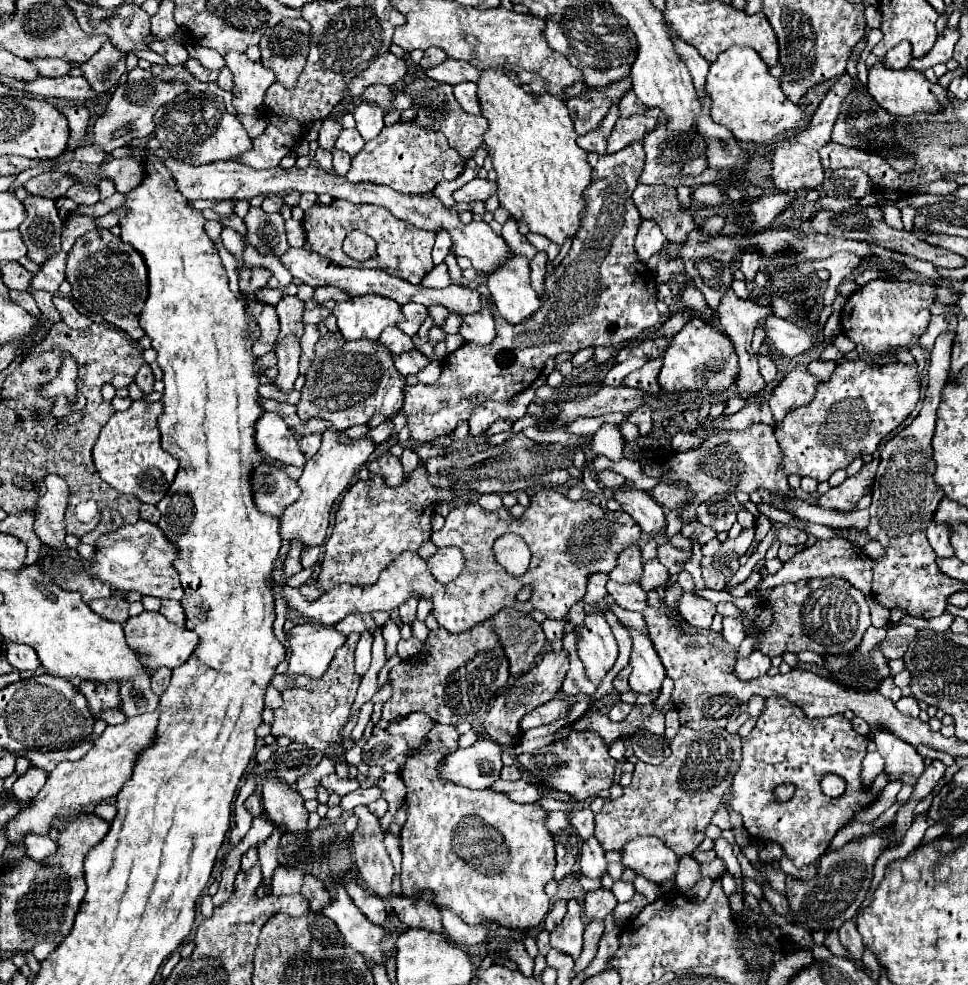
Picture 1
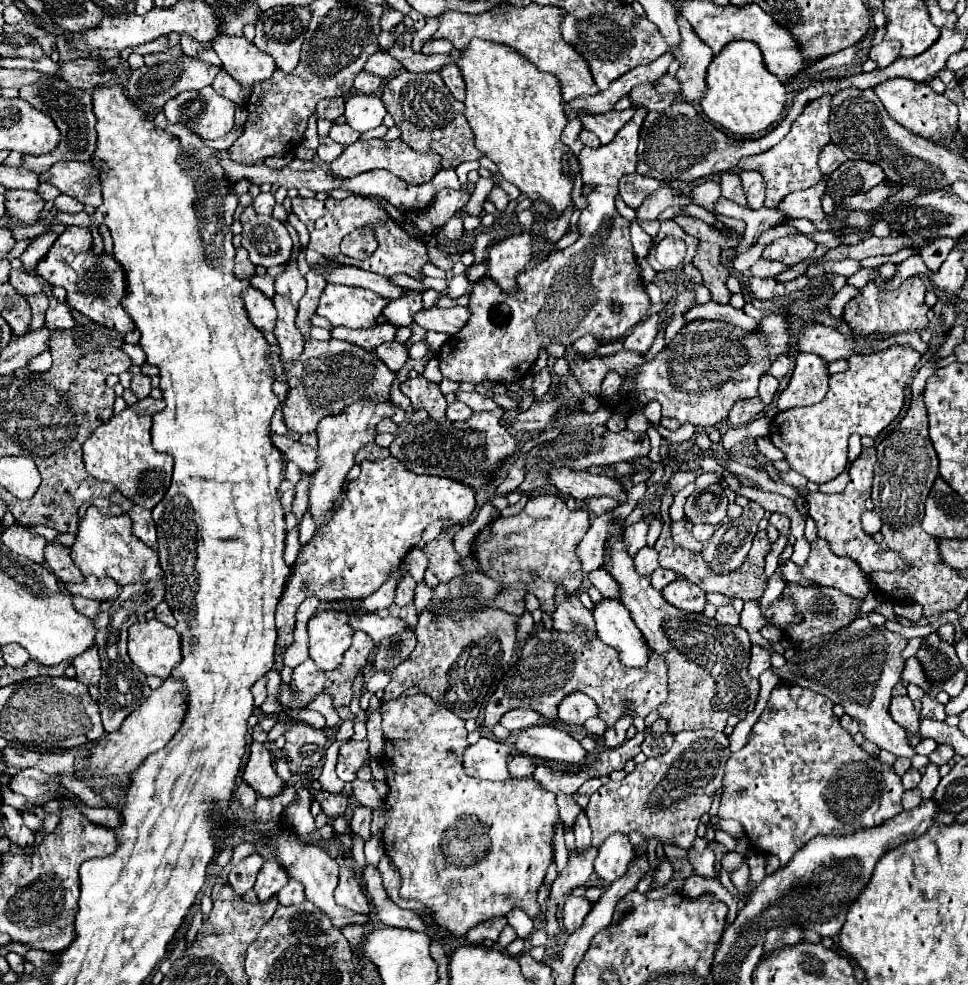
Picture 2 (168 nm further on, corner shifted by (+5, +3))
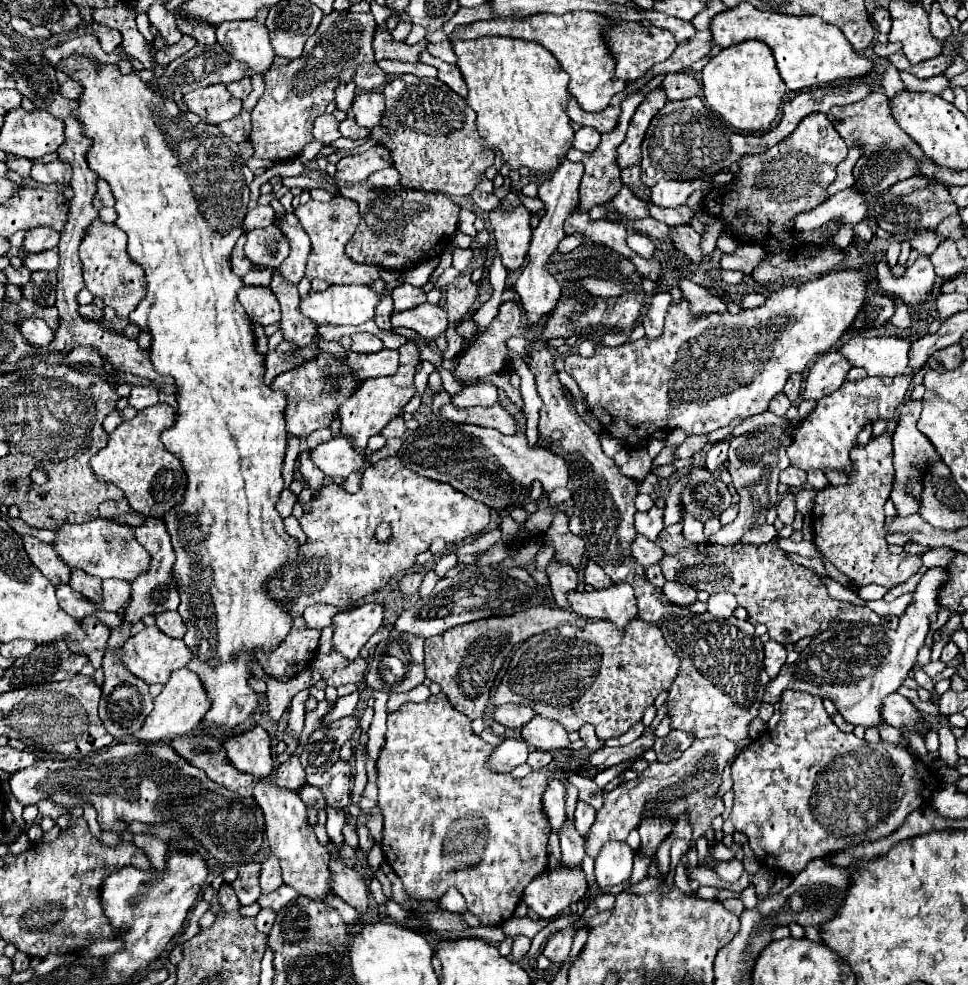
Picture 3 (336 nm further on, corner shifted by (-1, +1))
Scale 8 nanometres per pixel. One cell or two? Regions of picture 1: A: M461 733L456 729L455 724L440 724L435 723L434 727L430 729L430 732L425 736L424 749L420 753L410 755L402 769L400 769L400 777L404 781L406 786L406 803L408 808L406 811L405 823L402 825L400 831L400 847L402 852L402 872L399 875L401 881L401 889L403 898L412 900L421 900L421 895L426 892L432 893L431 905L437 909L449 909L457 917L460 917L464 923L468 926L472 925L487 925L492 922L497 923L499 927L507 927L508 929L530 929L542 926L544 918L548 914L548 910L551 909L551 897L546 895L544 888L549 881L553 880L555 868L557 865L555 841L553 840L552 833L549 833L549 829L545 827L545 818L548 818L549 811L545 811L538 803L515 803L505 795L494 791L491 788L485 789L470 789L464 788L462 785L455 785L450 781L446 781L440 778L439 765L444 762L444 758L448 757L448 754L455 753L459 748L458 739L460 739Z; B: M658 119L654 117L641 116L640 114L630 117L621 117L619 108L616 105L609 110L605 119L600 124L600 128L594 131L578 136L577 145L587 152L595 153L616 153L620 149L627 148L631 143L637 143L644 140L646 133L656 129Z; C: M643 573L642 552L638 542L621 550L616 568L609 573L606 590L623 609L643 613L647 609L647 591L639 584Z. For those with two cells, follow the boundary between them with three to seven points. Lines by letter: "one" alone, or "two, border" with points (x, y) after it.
A: one
B: two, border (621, 118), (613, 125), (609, 132), (606, 139), (606, 151)
C: two, border (610, 580), (624, 582), (638, 583)

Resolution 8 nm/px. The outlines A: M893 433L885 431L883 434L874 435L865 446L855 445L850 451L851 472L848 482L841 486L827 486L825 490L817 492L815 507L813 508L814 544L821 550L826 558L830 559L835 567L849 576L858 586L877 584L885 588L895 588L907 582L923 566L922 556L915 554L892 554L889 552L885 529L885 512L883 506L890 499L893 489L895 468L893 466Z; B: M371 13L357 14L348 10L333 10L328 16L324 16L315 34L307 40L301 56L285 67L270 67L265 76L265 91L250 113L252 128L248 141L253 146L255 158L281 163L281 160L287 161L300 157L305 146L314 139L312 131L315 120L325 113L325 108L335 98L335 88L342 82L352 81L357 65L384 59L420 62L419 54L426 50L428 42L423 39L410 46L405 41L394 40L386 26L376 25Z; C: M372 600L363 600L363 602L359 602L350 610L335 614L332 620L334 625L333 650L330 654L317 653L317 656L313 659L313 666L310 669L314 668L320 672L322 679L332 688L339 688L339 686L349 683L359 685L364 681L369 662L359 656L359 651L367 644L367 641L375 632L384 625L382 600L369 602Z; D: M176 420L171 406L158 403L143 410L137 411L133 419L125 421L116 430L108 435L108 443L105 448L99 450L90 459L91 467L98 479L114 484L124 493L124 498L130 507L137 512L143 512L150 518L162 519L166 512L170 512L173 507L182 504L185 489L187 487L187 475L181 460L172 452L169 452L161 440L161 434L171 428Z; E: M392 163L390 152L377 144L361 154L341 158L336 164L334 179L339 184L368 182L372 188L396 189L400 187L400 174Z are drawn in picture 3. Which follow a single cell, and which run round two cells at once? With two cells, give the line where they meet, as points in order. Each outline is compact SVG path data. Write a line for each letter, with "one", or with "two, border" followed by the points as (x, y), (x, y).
A: one
B: two, border (376, 25), (371, 42), (375, 60)
C: two, border (333, 650), (342, 653), (349, 660), (357, 656), (359, 657)
D: one
E: two, border (391, 166), (373, 171), (367, 177), (367, 181)

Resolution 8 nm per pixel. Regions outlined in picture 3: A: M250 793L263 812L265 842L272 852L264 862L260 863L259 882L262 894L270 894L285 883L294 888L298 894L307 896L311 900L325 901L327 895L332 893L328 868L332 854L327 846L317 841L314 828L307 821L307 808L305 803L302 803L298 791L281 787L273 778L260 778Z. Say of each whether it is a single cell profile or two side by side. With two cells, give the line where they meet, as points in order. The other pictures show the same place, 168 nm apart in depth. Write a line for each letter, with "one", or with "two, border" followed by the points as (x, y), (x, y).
A: two, border (272, 852), (279, 861), (283, 883)

